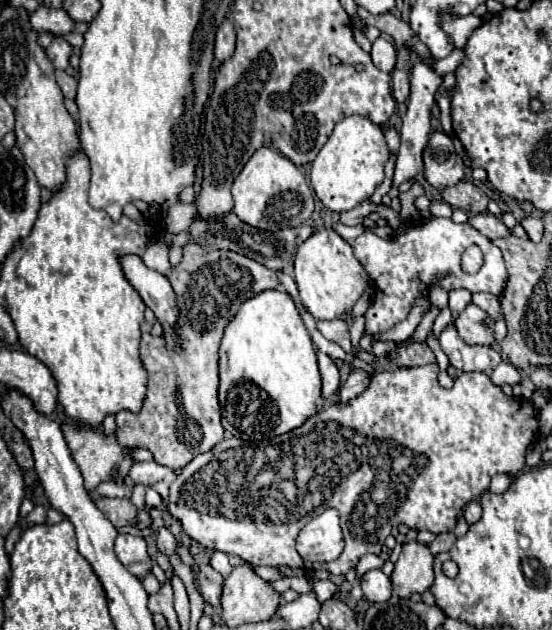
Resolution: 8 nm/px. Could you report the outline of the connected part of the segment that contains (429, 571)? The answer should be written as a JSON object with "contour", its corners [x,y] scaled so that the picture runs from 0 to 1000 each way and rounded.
{"contour":[[[759,860],[730,863],[726,883],[708,911],[712,940],[726,949],[766,943],[784,927],[784,879]]]}

